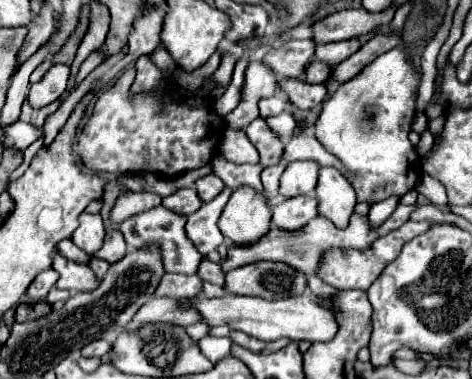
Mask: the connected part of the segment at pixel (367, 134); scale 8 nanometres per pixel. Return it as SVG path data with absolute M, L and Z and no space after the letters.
M396 46L368 64L324 102L316 120L318 142L350 170L358 202L376 204L388 196L404 196L418 180L420 158L408 140L416 112L420 74L406 46Z

